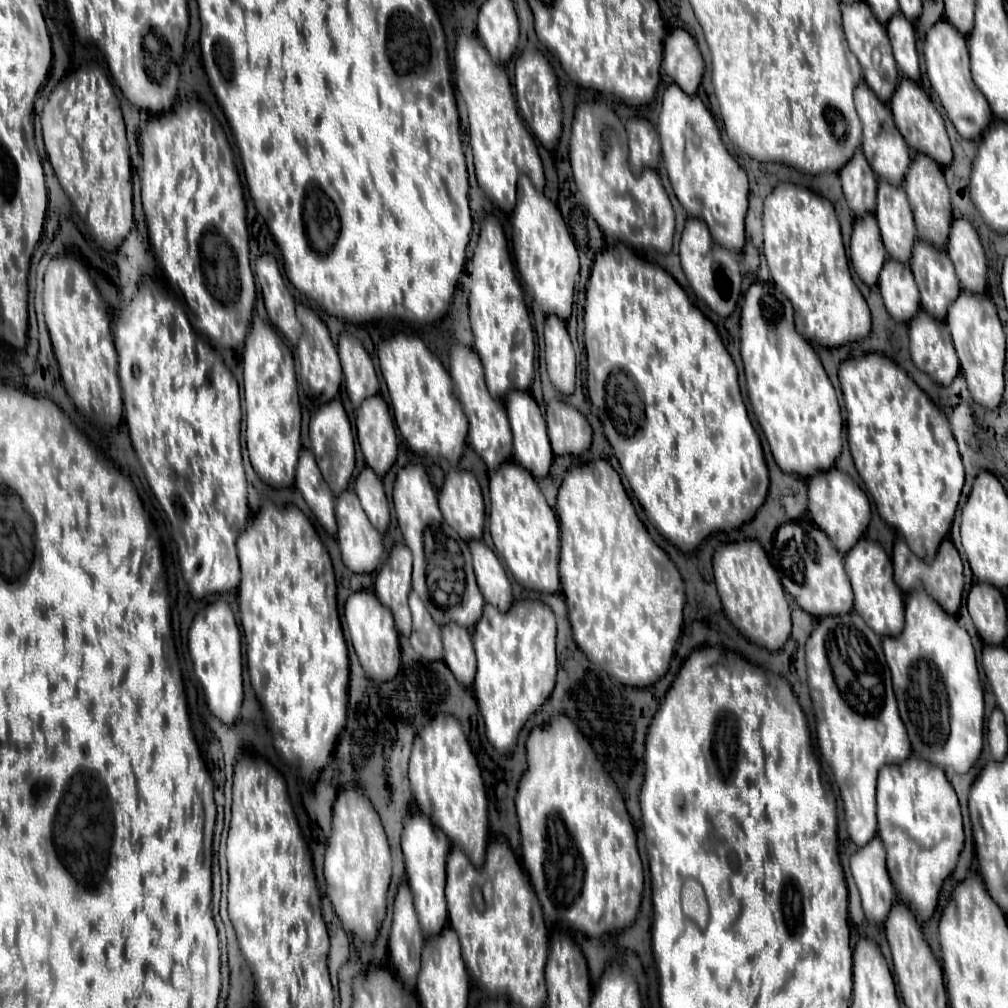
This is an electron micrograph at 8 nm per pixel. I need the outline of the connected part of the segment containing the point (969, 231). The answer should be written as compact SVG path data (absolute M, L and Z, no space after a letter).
M956 217L952 221L946 253L954 263L962 291L968 291L972 295L984 295L988 283L986 255L978 233L968 219Z

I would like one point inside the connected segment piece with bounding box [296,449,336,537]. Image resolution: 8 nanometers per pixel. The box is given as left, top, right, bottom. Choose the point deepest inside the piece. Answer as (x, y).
(309, 482)

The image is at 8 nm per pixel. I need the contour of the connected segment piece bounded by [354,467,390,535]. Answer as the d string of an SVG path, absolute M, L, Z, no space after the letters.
M366 467L358 475L354 491L362 503L362 509L366 511L368 519L372 521L372 525L380 531L380 535L386 535L390 511L388 511L388 499L384 495L384 487L382 487L380 477L370 467Z

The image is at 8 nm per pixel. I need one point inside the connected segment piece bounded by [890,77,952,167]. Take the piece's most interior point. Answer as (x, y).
(922, 127)

